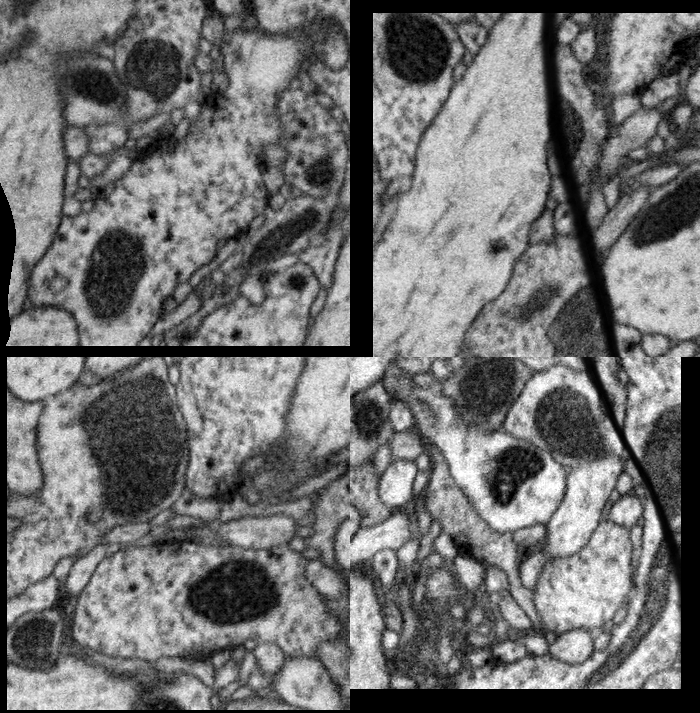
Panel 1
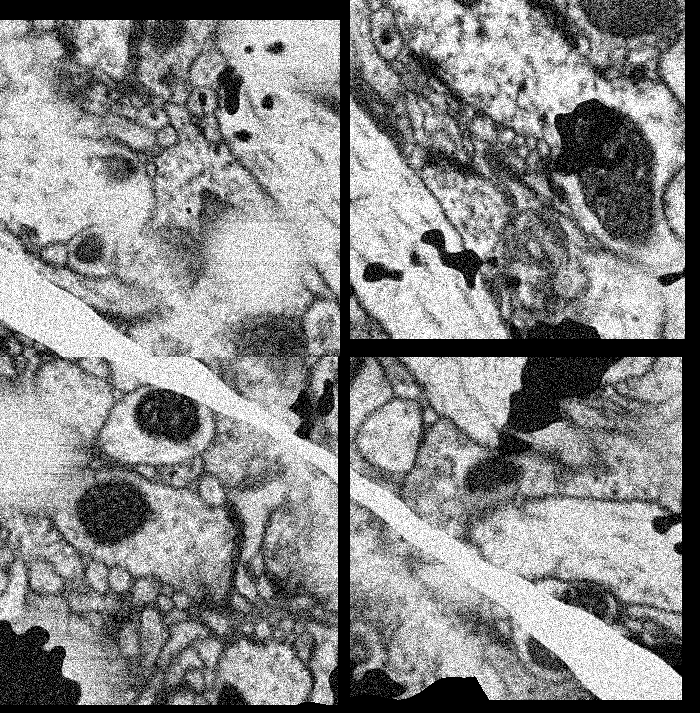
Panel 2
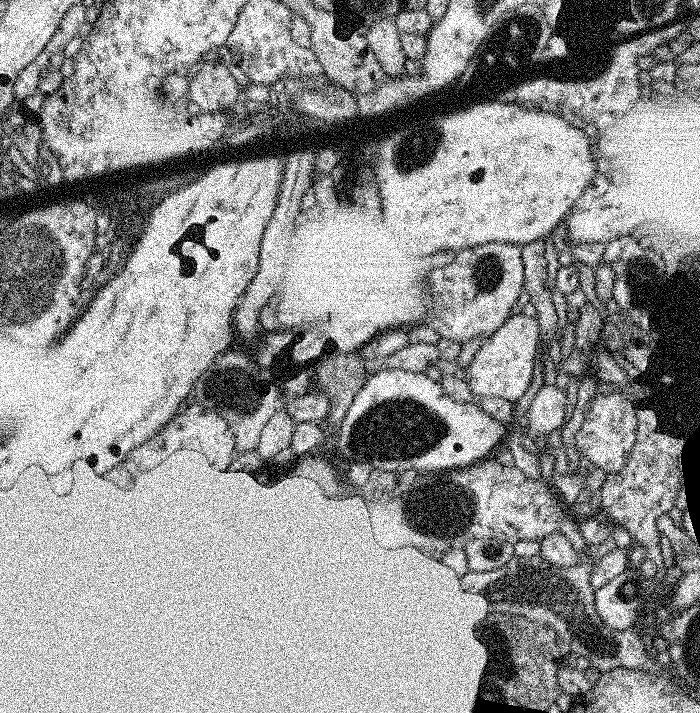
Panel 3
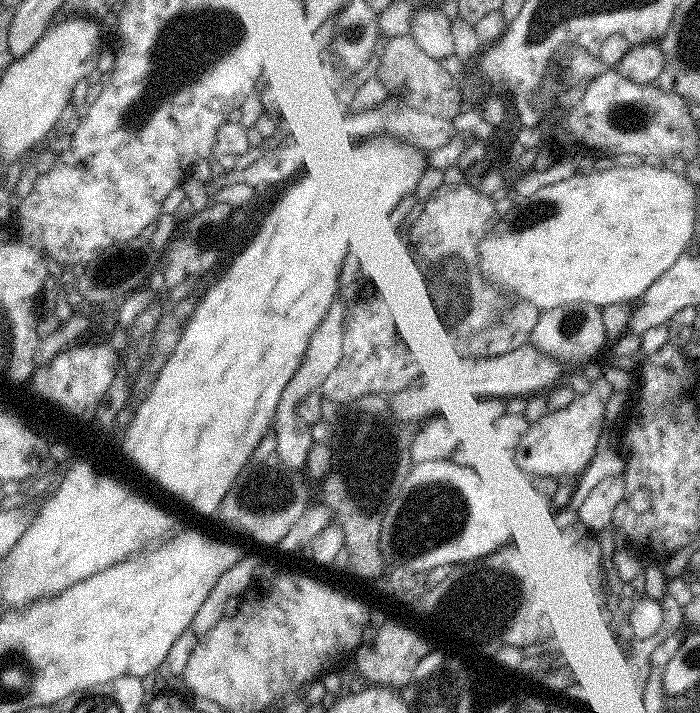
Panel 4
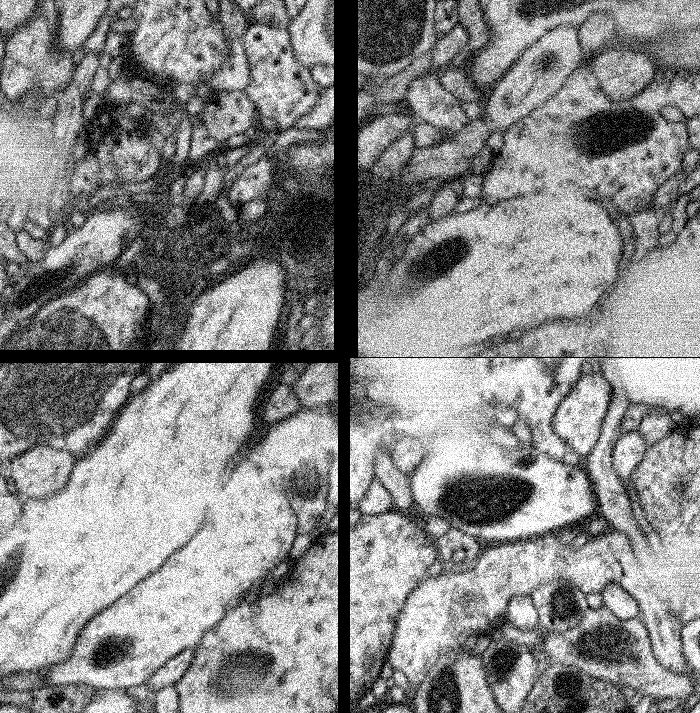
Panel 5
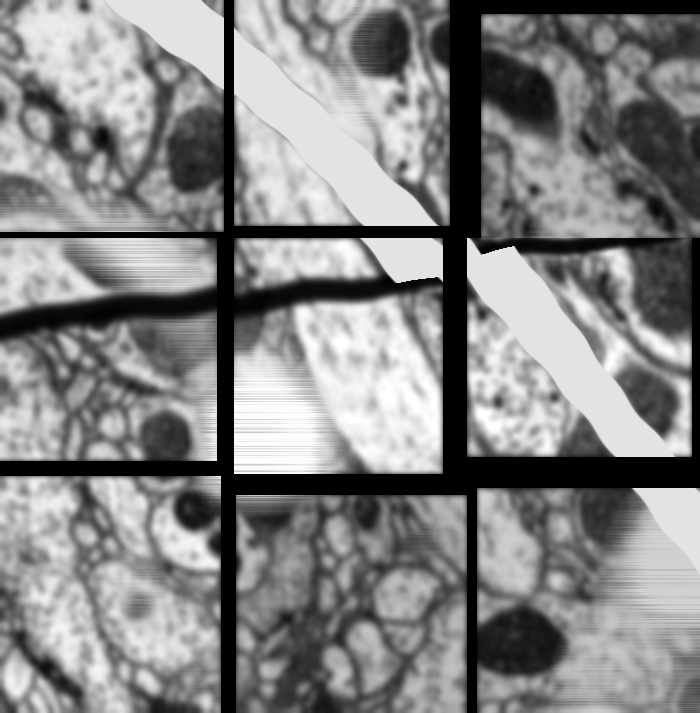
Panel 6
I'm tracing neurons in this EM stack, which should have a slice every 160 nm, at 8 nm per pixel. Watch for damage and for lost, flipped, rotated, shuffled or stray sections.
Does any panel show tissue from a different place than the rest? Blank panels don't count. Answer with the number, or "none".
none

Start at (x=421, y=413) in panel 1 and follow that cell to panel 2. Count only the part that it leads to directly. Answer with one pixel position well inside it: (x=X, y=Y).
(x=162, y=422)

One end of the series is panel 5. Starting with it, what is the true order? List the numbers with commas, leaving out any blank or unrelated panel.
5, 3, 4, 2, 6, 1

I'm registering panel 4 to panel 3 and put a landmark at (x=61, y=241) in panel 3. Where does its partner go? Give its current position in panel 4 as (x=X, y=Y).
(x=83, y=381)

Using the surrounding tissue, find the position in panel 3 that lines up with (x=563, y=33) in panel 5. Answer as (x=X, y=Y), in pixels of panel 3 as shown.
(x=529, y=0)

